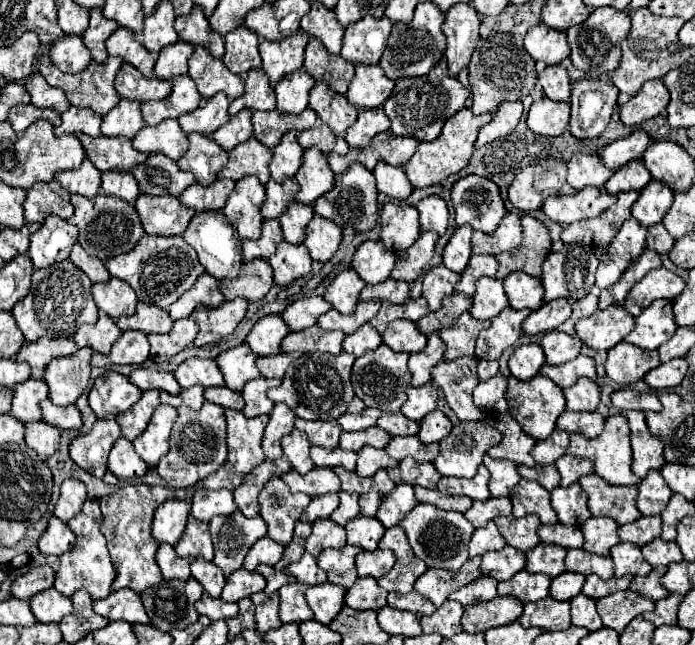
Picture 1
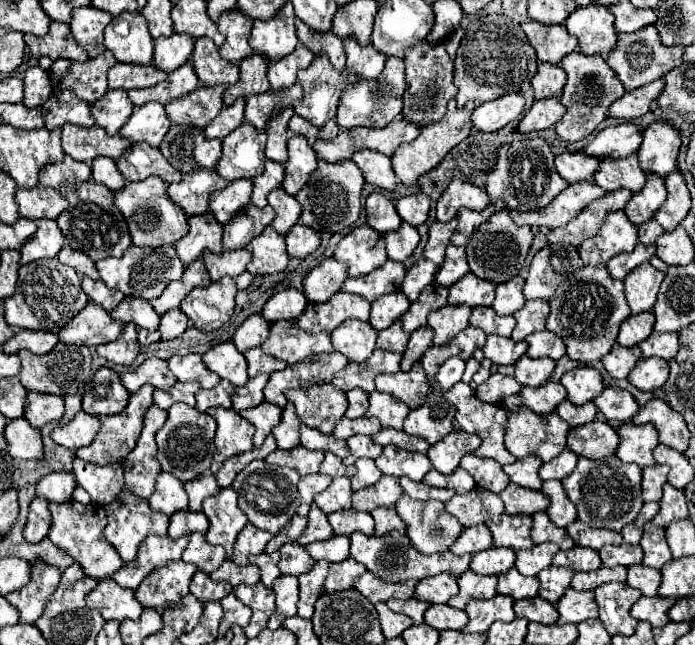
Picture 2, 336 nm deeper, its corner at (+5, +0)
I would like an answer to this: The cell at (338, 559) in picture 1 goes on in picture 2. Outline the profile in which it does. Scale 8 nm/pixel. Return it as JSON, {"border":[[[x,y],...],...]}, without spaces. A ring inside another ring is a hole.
{"border":[[[334,535],[332,539],[328,541],[316,541],[316,543],[310,543],[306,545],[306,551],[310,553],[310,557],[314,561],[320,561],[320,559],[326,559],[330,563],[340,563],[348,557],[348,549],[350,549],[350,539],[348,537],[338,537]]]}

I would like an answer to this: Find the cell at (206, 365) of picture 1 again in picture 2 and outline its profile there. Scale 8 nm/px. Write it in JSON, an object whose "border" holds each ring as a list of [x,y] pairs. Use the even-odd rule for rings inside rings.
{"border":[[[172,355],[168,359],[168,367],[178,381],[198,381],[204,389],[210,389],[220,381],[218,375],[214,375],[210,369],[204,367],[200,355],[186,355],[186,357]]]}

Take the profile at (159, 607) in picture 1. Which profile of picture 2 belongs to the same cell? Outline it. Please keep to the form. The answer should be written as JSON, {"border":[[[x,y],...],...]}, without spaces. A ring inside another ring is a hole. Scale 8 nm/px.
{"border":[[[174,561],[150,573],[148,579],[144,579],[142,585],[134,591],[134,597],[142,607],[150,607],[158,613],[164,613],[172,605],[182,603],[182,599],[190,593],[188,585],[196,571],[198,569],[192,563]]]}

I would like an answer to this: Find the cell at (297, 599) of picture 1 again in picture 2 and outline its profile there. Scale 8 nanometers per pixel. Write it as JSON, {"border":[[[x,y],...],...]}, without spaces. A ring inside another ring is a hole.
{"border":[[[282,575],[274,583],[276,593],[276,611],[268,621],[268,629],[278,629],[286,617],[296,615],[296,603],[298,603],[298,577]]]}

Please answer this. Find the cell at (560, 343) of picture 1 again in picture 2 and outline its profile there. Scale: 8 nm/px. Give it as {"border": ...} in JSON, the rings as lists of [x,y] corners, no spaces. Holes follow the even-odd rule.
{"border":[[[542,329],[542,331],[534,331],[526,337],[530,349],[528,349],[528,357],[532,359],[540,359],[540,357],[550,357],[554,361],[558,361],[560,357],[566,355],[566,345],[564,341],[548,331],[548,329]]]}

